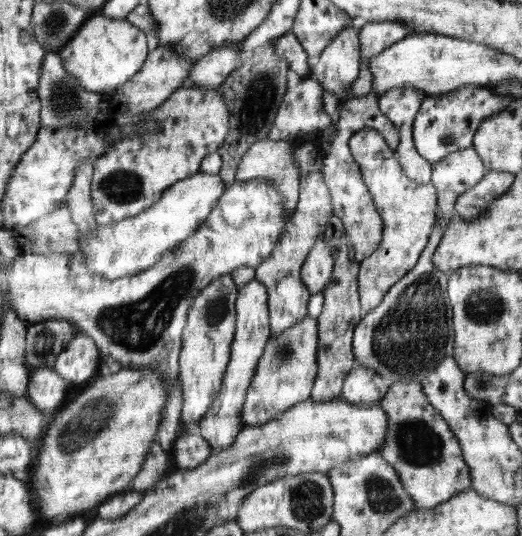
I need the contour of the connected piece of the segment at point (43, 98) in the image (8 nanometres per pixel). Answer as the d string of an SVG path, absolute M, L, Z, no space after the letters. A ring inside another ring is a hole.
M45 51L45 59L42 60L41 75L38 77L38 100L41 109L39 110L40 126L51 130L65 130L66 128L75 129L75 124L88 117L88 121L93 125L97 120L104 119L111 111L104 95L83 89L79 80L64 70L62 57L53 51Z

